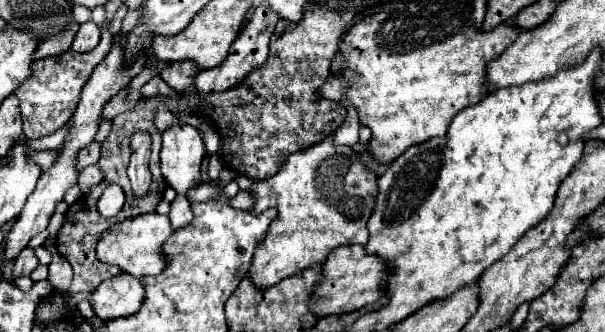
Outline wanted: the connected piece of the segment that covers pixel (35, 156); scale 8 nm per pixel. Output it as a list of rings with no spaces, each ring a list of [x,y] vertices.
[[[31,150],[27,156],[41,168],[41,170],[47,170],[55,160],[55,156],[57,156],[57,152],[59,150],[45,150],[45,152],[35,152],[35,150]]]

